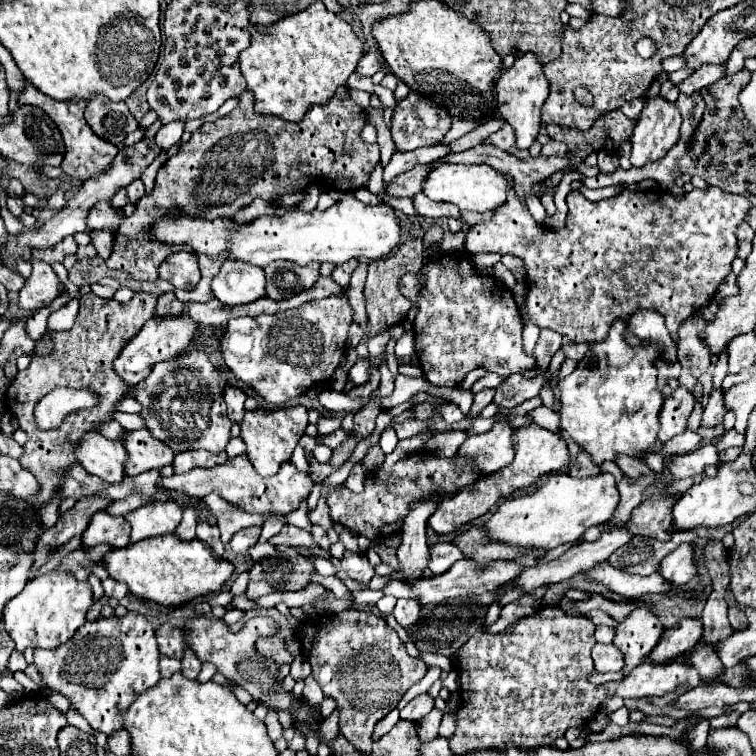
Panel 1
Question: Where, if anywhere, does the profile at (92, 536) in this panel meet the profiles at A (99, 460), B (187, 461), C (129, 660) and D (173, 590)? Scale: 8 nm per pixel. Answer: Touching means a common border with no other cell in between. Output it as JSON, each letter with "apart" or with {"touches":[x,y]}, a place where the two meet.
{"A":"apart","B":"apart","C":"apart","D":{"touches":[123,546]}}

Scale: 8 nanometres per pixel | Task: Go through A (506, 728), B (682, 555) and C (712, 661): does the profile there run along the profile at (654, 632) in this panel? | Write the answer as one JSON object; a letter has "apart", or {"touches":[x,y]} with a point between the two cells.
{"A":{"touches":[635,666]},"B":"apart","C":"apart"}

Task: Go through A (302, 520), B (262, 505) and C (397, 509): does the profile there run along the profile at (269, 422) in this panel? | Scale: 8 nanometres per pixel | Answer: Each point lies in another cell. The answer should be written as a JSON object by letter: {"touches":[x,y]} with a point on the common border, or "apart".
{"A":"apart","B":{"touches":[260,474]},"C":"apart"}

